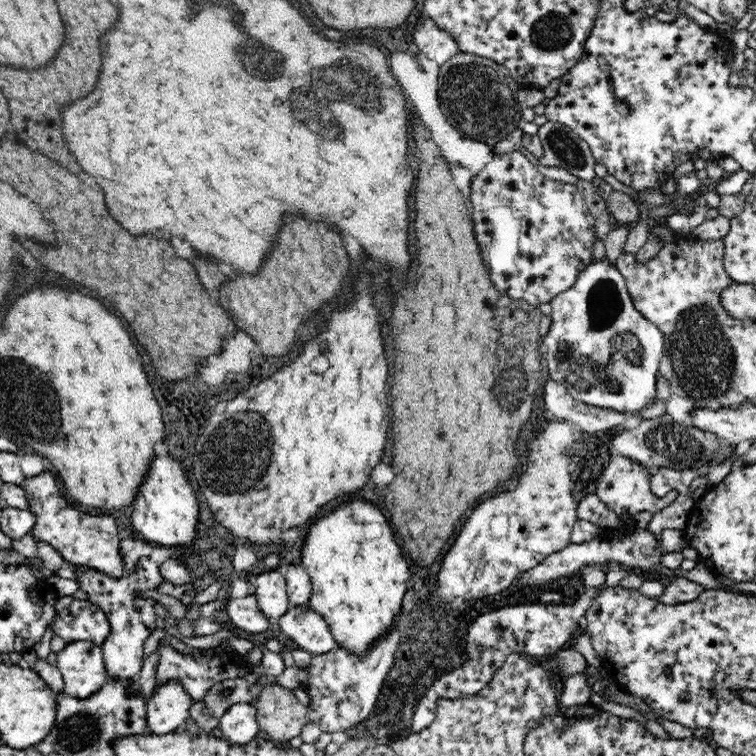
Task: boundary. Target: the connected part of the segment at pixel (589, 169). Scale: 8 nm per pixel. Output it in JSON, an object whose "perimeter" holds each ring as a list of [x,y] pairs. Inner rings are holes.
{"perimeter":[[[547,121],[538,128],[543,155],[539,164],[568,170],[577,179],[592,181],[596,176],[596,161],[585,140],[560,122]]]}

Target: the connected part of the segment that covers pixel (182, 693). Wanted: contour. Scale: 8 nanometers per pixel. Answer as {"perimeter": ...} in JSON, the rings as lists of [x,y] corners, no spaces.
{"perimeter":[[[172,679],[164,685],[155,686],[155,691],[146,701],[146,722],[150,731],[155,735],[170,734],[177,730],[180,725],[184,725],[190,718],[190,708],[195,700],[186,692],[186,689]]]}

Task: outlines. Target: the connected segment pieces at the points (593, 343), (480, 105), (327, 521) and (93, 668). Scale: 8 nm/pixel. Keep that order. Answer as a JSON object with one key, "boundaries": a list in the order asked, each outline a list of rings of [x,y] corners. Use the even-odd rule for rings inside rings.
{"boundaries":[[[[607,257],[599,261],[593,259],[578,275],[575,284],[549,303],[552,319],[542,342],[548,348],[545,358],[551,380],[560,382],[579,402],[623,414],[639,414],[655,400],[658,394],[657,372],[664,356],[665,339],[662,331],[633,307],[623,272]]],[[[474,53],[454,54],[439,68],[437,81],[442,114],[464,136],[494,146],[505,138],[509,129],[521,126],[523,90],[512,78],[510,71],[494,60]]],[[[354,498],[336,506],[330,514],[318,518],[308,530],[300,551],[301,564],[308,573],[313,588],[307,606],[318,611],[330,627],[334,640],[350,653],[365,653],[382,635],[385,635],[397,619],[404,600],[409,599],[409,561],[402,555],[403,546],[395,530],[382,514],[381,508],[372,502]]],[[[88,641],[66,643],[57,656],[55,666],[64,677],[64,694],[88,698],[107,683],[100,645]]]]}

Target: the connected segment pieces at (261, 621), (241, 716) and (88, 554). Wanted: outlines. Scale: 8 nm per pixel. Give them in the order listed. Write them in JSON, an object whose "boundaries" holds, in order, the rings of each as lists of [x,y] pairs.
{"boundaries":[[[[255,595],[228,598],[225,601],[224,609],[228,613],[230,624],[246,632],[256,634],[264,632],[268,628],[274,628],[268,617],[262,613]]],[[[236,703],[219,718],[218,727],[232,744],[245,745],[260,736],[255,705]]],[[[52,472],[26,477],[20,485],[28,499],[29,512],[35,517],[31,534],[37,541],[50,544],[74,566],[90,567],[112,578],[122,576],[124,559],[120,555],[120,538],[114,516],[87,512],[70,502],[68,496],[60,491],[56,475]]]]}

